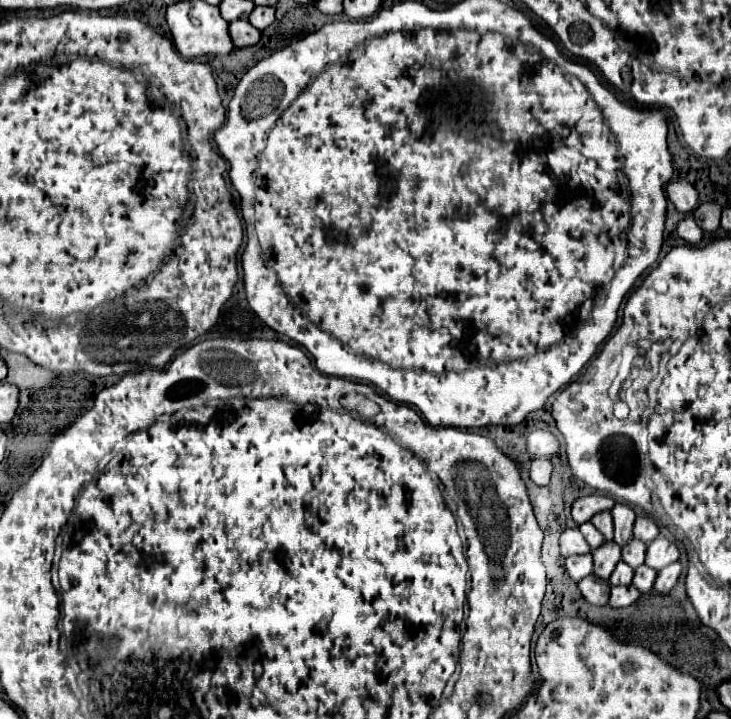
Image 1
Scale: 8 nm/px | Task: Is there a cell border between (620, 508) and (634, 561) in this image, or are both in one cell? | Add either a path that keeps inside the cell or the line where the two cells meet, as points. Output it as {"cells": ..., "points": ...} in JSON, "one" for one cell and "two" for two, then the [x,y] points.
{"cells":"two","points":[[622,548],[625,545],[627,545],[627,543],[630,543],[634,538]]}

